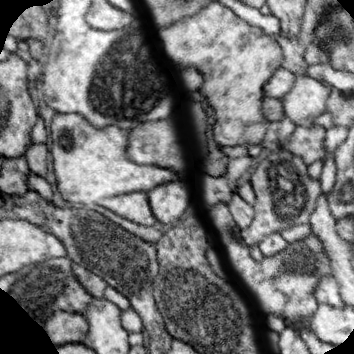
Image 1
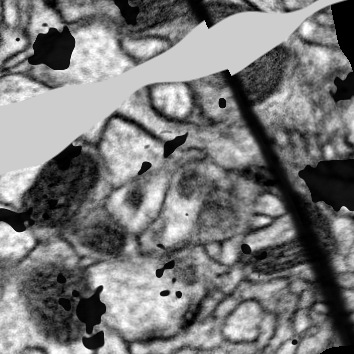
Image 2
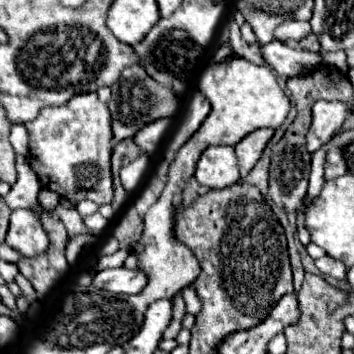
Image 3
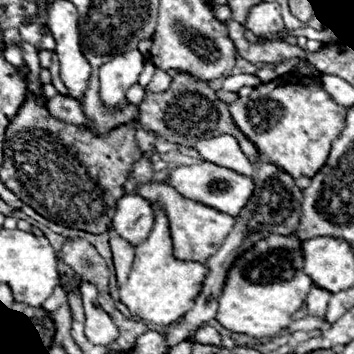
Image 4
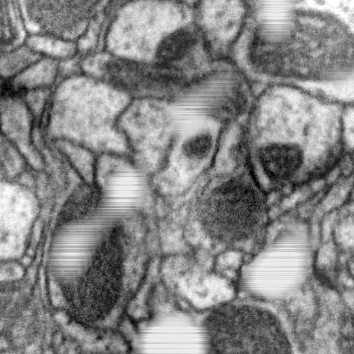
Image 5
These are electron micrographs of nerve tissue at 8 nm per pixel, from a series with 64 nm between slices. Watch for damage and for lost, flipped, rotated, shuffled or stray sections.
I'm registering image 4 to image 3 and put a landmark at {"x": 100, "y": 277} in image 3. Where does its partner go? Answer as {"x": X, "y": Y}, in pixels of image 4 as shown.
{"x": 137, "y": 57}

